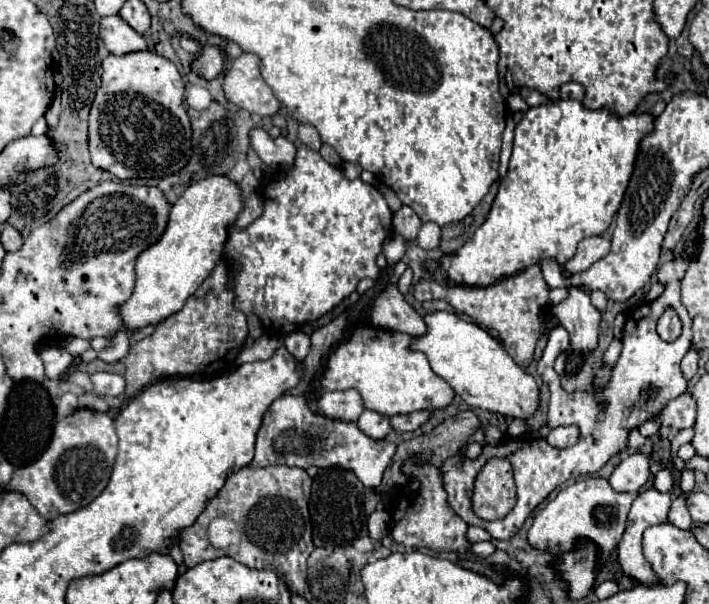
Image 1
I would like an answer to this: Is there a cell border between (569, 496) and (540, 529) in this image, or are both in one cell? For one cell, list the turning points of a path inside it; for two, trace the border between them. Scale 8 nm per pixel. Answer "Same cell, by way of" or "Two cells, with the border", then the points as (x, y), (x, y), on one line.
Same cell, by way of (552, 515), (544, 531)

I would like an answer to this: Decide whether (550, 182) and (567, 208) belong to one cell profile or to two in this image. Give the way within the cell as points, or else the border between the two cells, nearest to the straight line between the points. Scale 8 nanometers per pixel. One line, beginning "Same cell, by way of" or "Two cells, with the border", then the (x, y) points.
Same cell, by way of (560, 194)

